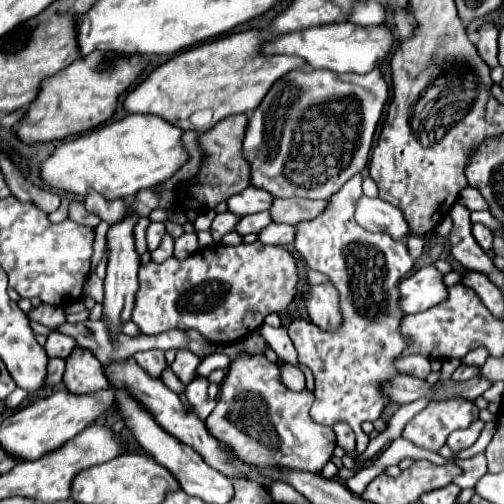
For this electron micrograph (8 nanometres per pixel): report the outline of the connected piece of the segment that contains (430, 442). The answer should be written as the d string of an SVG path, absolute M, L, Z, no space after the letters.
M462 396L430 402L404 426L402 438L436 452L446 442L450 432L468 428L474 420L478 420L478 412L480 410L474 400Z

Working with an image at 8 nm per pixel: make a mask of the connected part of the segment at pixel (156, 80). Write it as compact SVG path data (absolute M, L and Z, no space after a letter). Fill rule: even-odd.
M246 30L180 52L128 92L124 106L128 112L156 114L176 128L196 130L198 134L208 132L226 116L254 112L276 80L308 66L306 60L296 56L262 54L260 48L264 42L262 30Z

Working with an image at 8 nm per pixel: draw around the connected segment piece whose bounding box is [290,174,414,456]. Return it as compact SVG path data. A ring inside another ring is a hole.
M356 174L354 178L350 178L350 182L346 182L336 194L328 198L328 206L320 216L316 216L314 220L304 220L296 224L294 248L302 254L302 258L312 270L318 270L330 276L332 284L340 292L340 310L344 316L342 330L322 332L318 330L318 326L304 320L294 320L290 324L290 340L294 342L298 350L298 360L300 364L312 370L314 380L316 380L316 390L314 390L316 400L314 400L314 408L310 410L312 420L322 426L334 426L336 422L346 422L356 434L358 456L364 454L370 442L368 434L360 430L360 424L366 420L380 418L382 410L390 402L380 392L380 386L384 380L396 374L394 362L406 346L402 334L398 334L398 322L404 318L404 314L398 314L398 282L408 274L408 270L414 264L404 242L394 242L388 234L370 234L356 224L354 212L356 212L356 202L360 198L362 198L362 176Z

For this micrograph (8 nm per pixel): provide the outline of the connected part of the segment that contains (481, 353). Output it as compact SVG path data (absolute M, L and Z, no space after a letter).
M472 350L470 354L466 354L466 358L462 358L462 364L478 366L478 368L482 368L484 362L486 362L486 350Z

